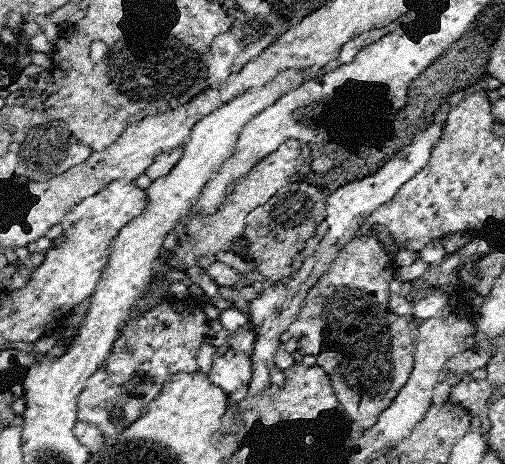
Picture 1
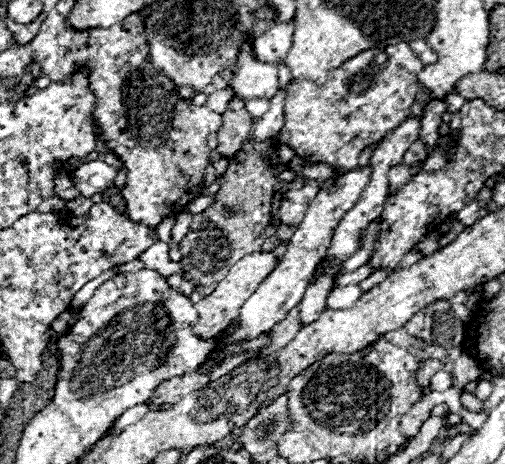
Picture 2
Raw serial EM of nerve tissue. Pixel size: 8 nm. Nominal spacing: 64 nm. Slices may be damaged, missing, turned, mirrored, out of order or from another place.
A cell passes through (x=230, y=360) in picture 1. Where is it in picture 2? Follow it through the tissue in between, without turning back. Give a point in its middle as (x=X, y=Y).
(x=254, y=78)

